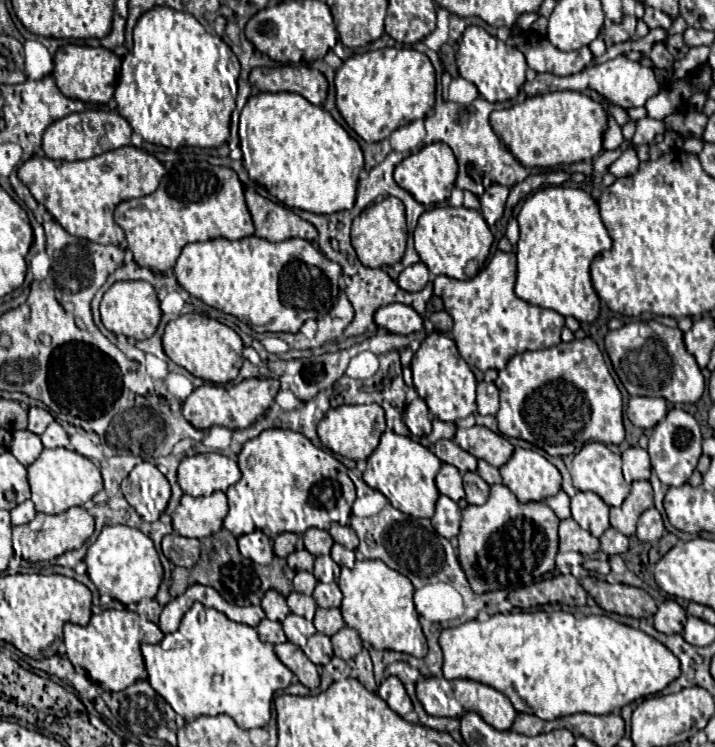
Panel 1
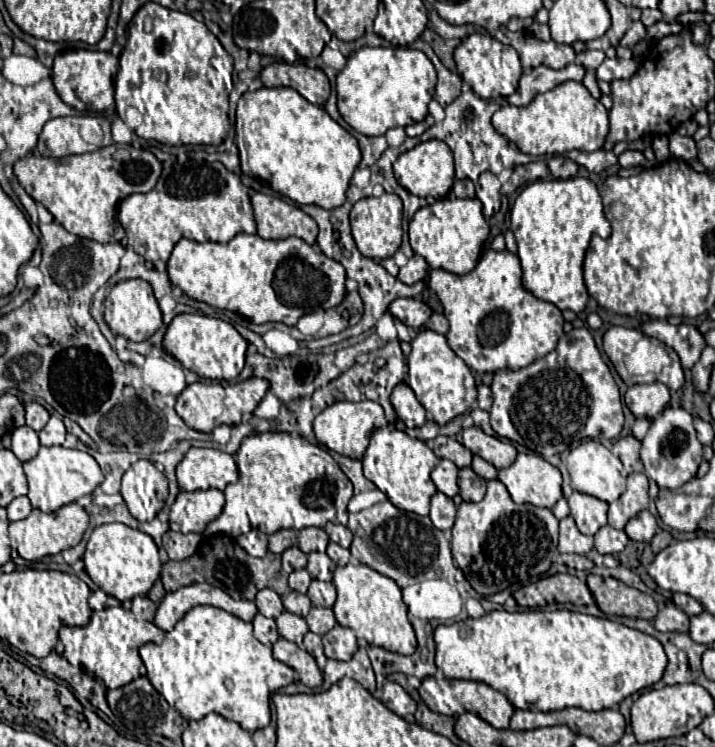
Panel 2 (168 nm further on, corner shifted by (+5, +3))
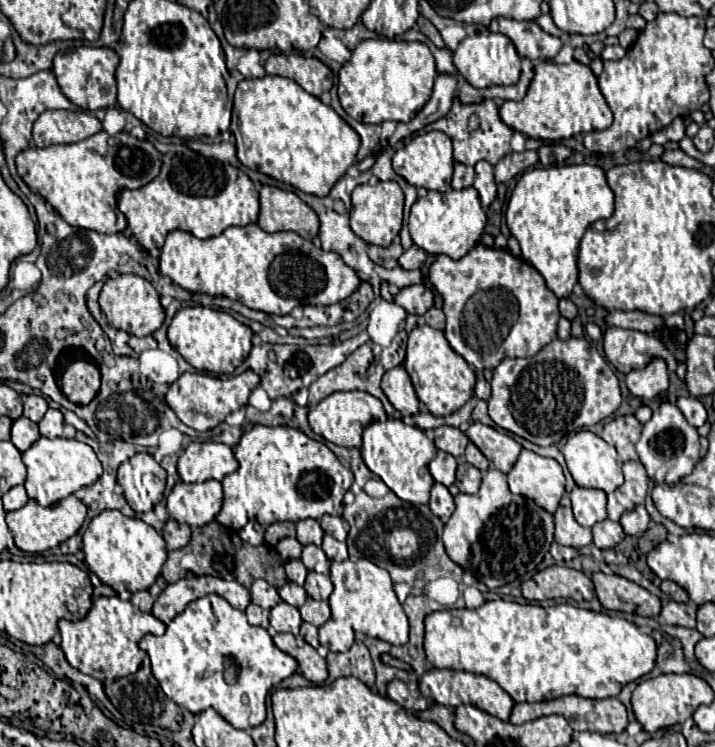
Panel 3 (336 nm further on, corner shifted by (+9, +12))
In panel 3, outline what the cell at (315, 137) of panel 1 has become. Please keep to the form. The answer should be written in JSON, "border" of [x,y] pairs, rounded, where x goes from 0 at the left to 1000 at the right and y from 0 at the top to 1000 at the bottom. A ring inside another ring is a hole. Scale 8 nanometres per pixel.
{"border":[[[368,102],[337,107],[326,131],[324,158],[334,158],[334,175],[326,174],[330,207],[341,222],[362,228],[390,244],[407,246],[415,254],[438,262],[457,262],[466,246],[483,236],[485,225],[497,220],[502,201],[502,179],[443,129],[427,123],[413,107],[396,102]]]}

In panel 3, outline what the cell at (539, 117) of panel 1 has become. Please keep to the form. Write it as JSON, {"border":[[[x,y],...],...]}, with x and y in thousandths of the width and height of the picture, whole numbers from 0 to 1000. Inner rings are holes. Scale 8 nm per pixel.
{"border":[[[754,80],[748,83],[745,94],[748,99],[737,118],[734,131],[726,137],[709,134],[698,145],[698,155],[712,171],[740,185],[785,190],[787,185],[799,185],[804,179],[843,174],[855,169],[857,150],[846,137],[835,115],[835,102],[827,96],[824,88],[807,80],[801,80],[799,86],[776,86],[771,80]]]}

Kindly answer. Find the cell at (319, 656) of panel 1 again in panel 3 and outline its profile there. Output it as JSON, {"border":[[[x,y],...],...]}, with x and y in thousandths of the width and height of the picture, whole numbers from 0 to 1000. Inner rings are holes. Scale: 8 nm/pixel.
{"border":[[[424,833],[421,835],[421,851],[429,857],[429,862],[435,862],[438,867],[446,867],[446,857],[443,857],[443,841],[438,835]]]}

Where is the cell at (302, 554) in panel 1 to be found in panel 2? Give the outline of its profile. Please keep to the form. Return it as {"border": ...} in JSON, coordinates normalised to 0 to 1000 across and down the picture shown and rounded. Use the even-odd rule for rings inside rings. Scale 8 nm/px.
{"border":[[[404,732],[396,740],[396,762],[399,764],[413,764],[413,762],[424,762],[429,756],[429,743],[418,735],[418,732]]]}

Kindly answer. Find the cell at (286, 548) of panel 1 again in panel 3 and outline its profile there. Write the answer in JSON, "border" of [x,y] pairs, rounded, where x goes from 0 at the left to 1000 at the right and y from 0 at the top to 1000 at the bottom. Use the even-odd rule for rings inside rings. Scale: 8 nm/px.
{"border":[[[385,699],[371,710],[371,726],[385,731],[393,720],[411,720],[414,719],[414,705],[410,699]]]}

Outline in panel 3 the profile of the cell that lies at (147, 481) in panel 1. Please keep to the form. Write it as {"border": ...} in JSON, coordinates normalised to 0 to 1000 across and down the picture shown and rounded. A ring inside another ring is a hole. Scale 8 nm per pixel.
{"border":[[[196,605],[172,618],[164,632],[164,645],[172,653],[178,675],[189,685],[208,685],[228,669],[234,632],[211,608]]]}

